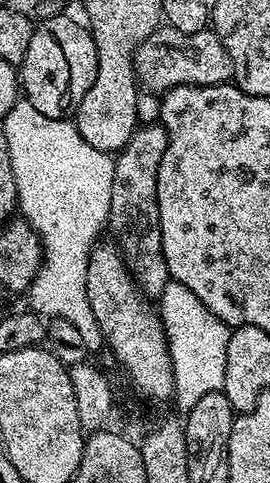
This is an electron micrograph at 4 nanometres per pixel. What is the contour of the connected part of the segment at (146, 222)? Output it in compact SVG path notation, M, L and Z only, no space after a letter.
M141 123L129 141L116 154L113 166L115 175L111 183L111 207L108 228L118 237L119 248L129 263L129 272L150 299L160 298L171 280L167 271L167 259L163 259L163 239L159 227L159 195L157 172L163 163L163 151L167 151L169 133L160 123Z

